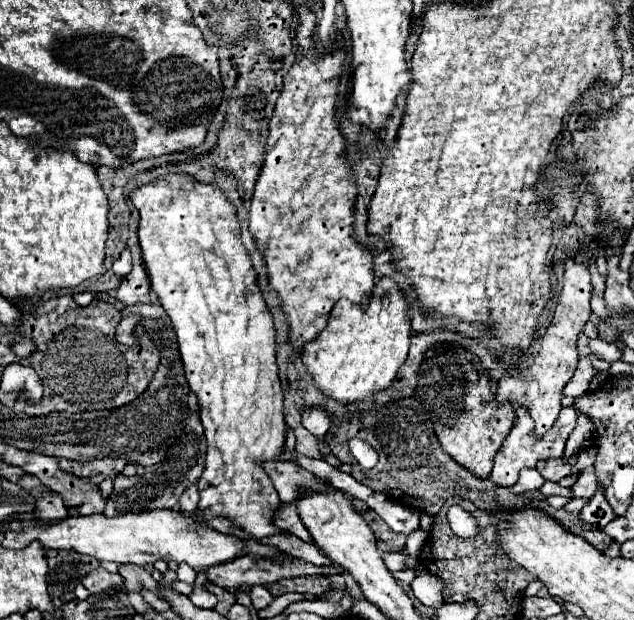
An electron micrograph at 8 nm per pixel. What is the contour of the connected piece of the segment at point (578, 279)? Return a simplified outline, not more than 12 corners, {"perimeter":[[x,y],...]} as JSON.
{"perimeter":[[567,259],[541,351],[523,377],[497,385],[497,403],[529,409],[537,437],[561,411],[589,319],[591,277]]}

